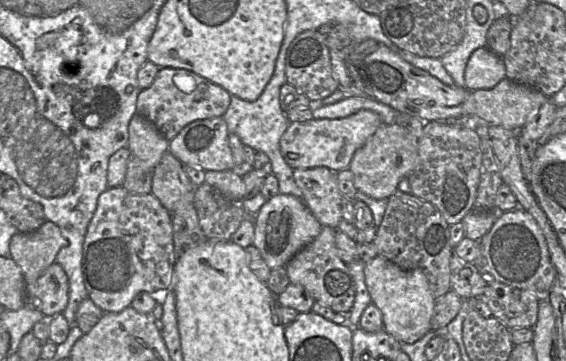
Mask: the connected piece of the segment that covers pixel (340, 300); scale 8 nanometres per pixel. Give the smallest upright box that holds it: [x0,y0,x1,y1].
[285,226,355,313]

